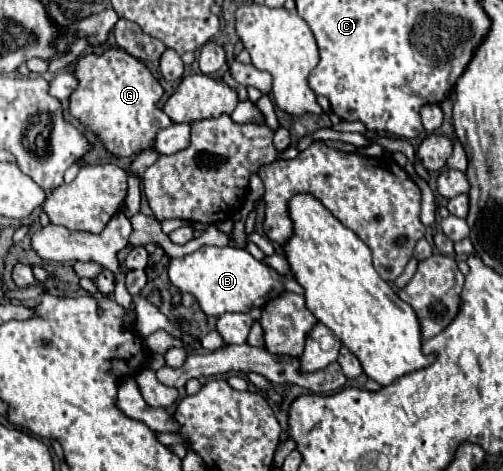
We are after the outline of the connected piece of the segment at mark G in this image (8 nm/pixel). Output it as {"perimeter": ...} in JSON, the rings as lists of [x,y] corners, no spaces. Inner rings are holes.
{"perimeter":[[[108,49],[102,55],[84,55],[76,63],[74,75],[80,85],[70,95],[70,113],[92,129],[106,145],[106,149],[118,157],[132,157],[154,145],[154,137],[160,129],[172,125],[172,119],[158,105],[164,87],[150,73],[150,69],[126,51]]]}

